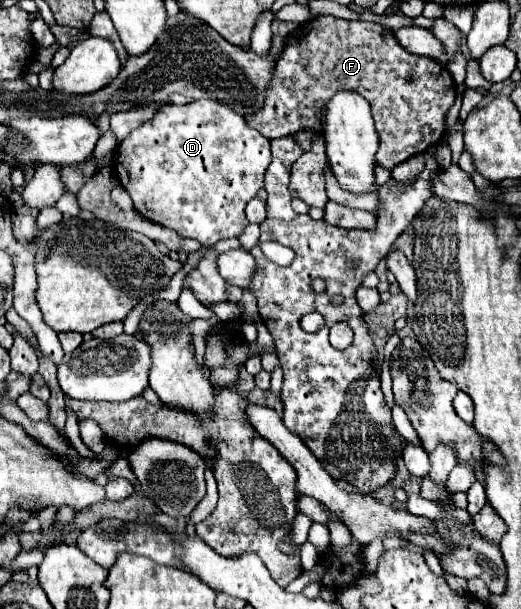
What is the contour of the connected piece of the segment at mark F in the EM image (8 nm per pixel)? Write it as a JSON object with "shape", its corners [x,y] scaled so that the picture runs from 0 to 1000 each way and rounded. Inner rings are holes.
{"shape":[[[607,26],[549,59],[545,82],[511,144],[507,174],[468,194],[480,210],[514,230],[557,223],[564,213],[607,213],[618,220],[626,167],[645,148],[660,144],[695,154],[710,167],[729,223],[722,263],[745,279],[787,256],[810,253],[848,227],[856,184],[875,161],[875,138],[864,118],[833,95],[779,85],[760,69],[756,53],[733,39]]]}

